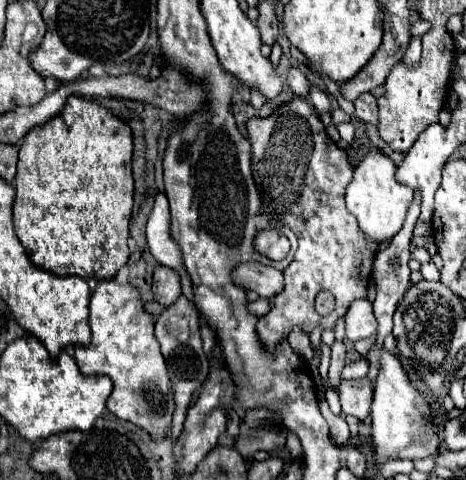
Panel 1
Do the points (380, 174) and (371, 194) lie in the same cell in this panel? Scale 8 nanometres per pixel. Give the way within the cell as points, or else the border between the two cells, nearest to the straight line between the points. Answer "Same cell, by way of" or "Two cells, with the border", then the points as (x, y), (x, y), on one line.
Same cell, by way of (372, 182)

